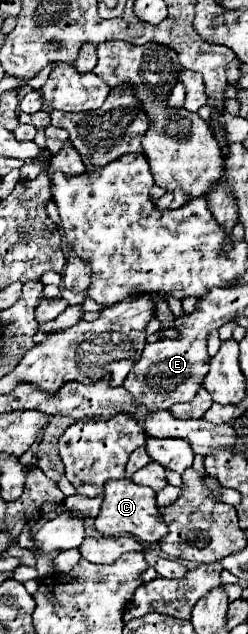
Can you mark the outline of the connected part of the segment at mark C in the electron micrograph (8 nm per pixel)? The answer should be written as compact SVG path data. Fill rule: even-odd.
M130 478L108 480L108 484L104 486L104 502L102 502L98 518L94 520L94 528L102 536L132 534L144 542L158 542L168 532L166 524L160 520L160 514L158 514L156 492L148 486L138 486Z

